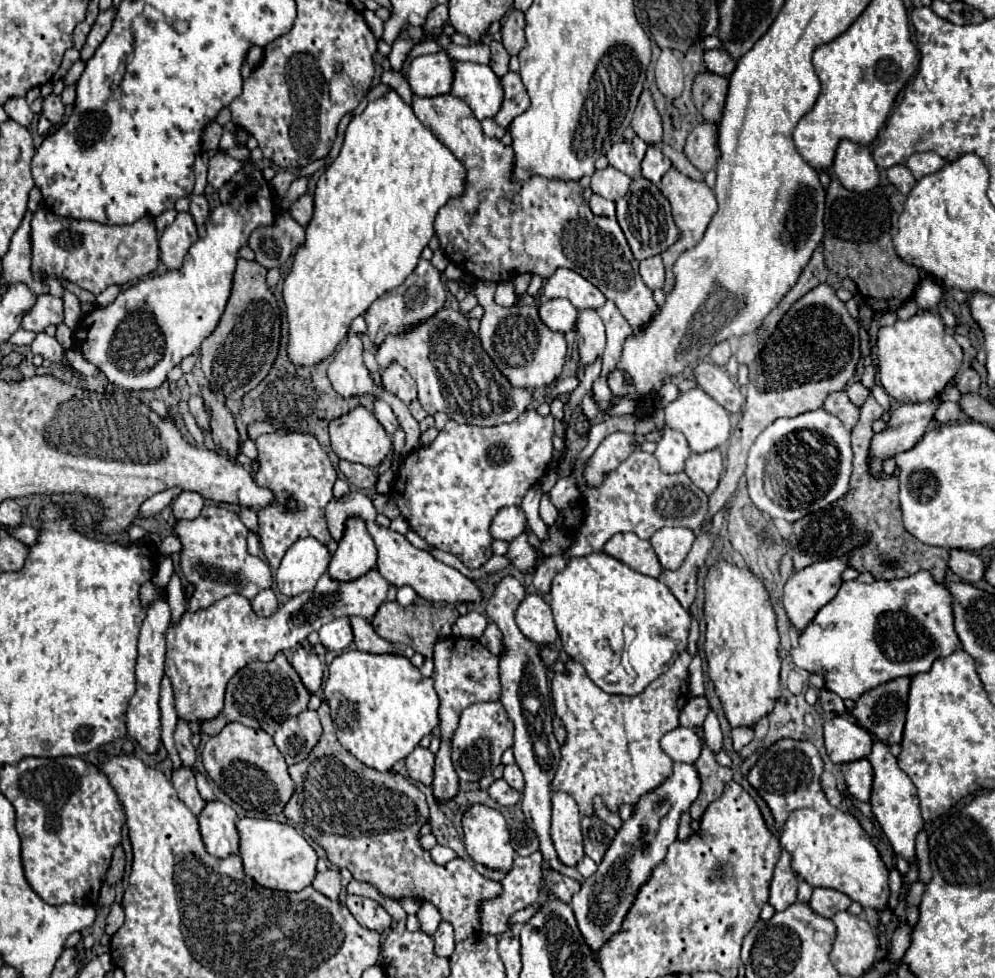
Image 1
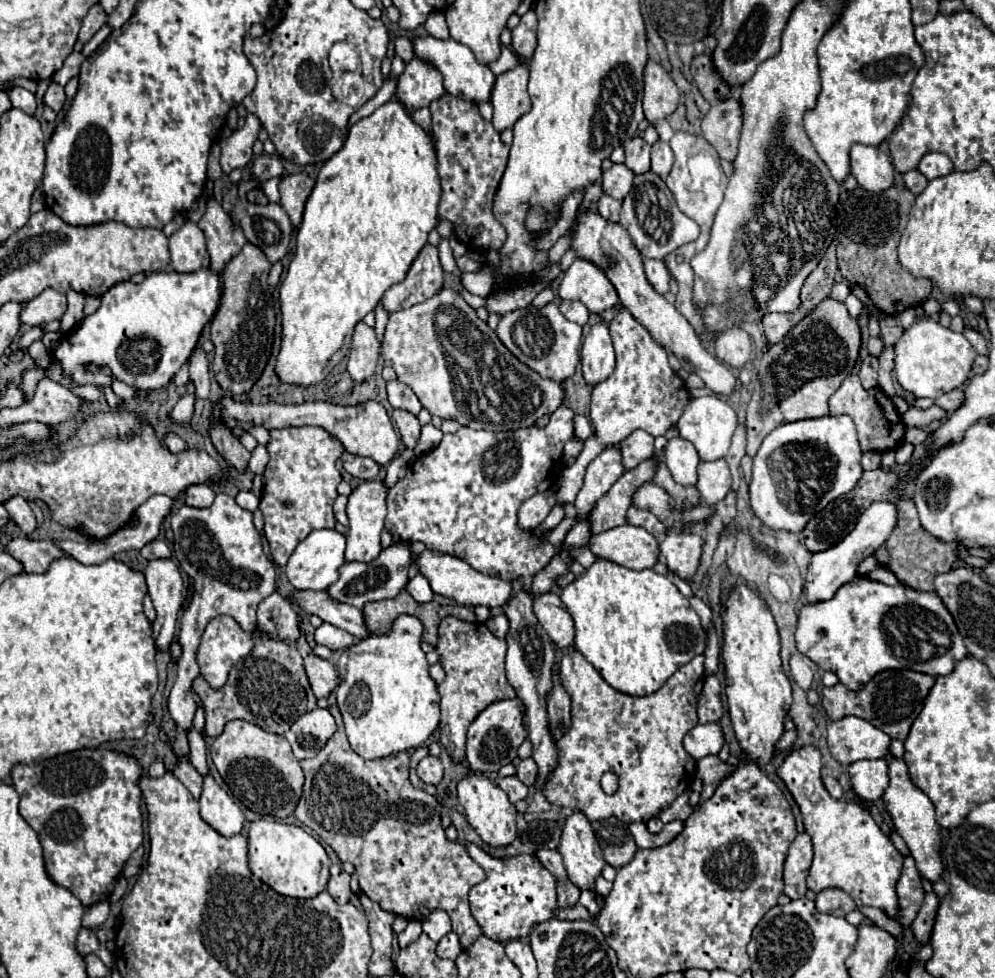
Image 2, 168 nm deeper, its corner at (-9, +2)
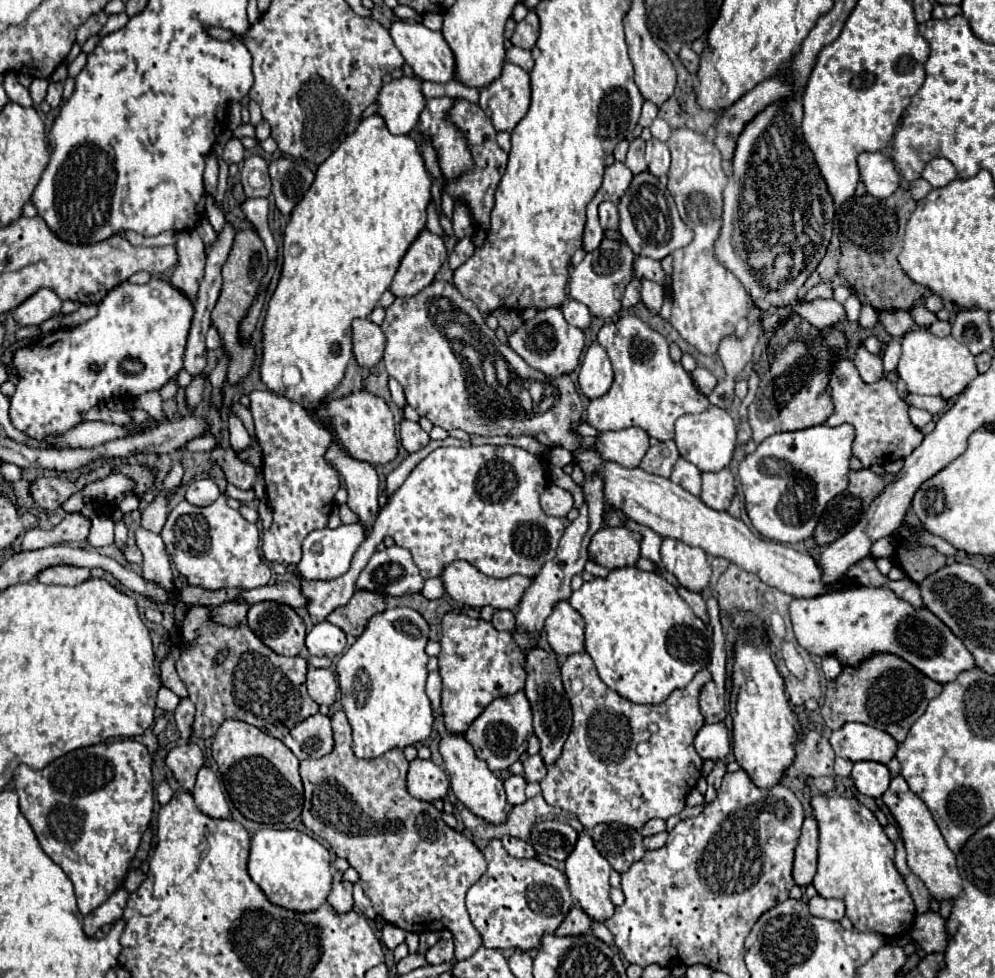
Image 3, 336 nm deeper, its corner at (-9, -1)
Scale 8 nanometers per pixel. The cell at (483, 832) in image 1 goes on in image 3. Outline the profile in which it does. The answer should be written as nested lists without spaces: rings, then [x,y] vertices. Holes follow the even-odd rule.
[[[446,735],[440,741],[440,753],[444,757],[446,769],[450,773],[450,785],[454,795],[478,817],[492,825],[502,825],[508,821],[508,803],[506,803],[506,791],[502,787],[502,781],[494,777],[494,773],[488,769],[488,765],[474,755],[472,745],[464,739],[464,735]]]

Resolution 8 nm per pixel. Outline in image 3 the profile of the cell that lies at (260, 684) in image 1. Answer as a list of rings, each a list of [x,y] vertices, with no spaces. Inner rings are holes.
[[[192,607],[182,623],[182,639],[192,645],[176,661],[176,671],[196,705],[196,737],[214,737],[226,719],[238,719],[282,739],[294,725],[318,713],[318,703],[306,691],[306,659],[274,653],[246,623],[238,629],[222,627],[208,621],[204,607]],[[222,647],[230,653],[222,665],[216,665],[214,657]]]

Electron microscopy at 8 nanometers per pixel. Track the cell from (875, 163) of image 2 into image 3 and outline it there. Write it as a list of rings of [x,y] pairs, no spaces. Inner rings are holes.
[[[860,153],[858,155],[860,181],[866,185],[866,191],[876,199],[890,197],[900,183],[900,175],[896,181],[894,161],[882,153]]]

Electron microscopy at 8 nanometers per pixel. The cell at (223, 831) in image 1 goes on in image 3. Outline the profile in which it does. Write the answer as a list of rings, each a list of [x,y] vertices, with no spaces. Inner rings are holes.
[[[202,767],[194,787],[194,799],[198,809],[212,819],[230,819],[230,807],[221,780],[212,769]]]

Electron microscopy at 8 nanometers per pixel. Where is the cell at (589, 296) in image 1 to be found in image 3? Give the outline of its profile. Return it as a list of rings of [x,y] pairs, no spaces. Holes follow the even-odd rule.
[[[604,239],[602,245],[596,251],[592,251],[592,255],[586,253],[586,257],[576,267],[572,267],[570,281],[568,281],[568,295],[584,303],[594,317],[608,319],[620,311],[624,289],[634,279],[632,263],[634,263],[634,253],[632,249],[628,249],[628,245],[620,245],[620,243]]]

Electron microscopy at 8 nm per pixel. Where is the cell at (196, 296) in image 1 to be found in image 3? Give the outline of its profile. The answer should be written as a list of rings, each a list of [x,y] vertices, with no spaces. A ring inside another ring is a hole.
[[[152,277],[146,285],[132,285],[128,281],[118,285],[98,303],[98,315],[88,319],[84,325],[64,331],[58,329],[52,335],[40,339],[34,347],[16,351],[14,365],[18,369],[20,381],[16,385],[16,393],[10,399],[12,425],[34,439],[44,439],[46,435],[64,433],[70,427],[78,425],[80,413],[88,411],[92,405],[104,403],[110,397],[138,397],[146,391],[160,389],[182,369],[192,313],[192,299],[164,279]],[[92,363],[98,363],[102,371],[92,373]]]

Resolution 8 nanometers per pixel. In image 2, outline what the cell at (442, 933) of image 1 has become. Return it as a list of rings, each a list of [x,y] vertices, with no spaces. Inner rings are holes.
[[[454,932],[446,934],[446,936],[438,942],[438,948],[436,948],[436,954],[438,954],[440,958],[448,958],[448,960],[456,960],[460,952],[462,952],[460,940],[458,940],[458,936],[456,936]]]

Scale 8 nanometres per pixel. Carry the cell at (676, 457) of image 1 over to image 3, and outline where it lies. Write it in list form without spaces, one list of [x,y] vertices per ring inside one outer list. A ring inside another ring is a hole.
[[[680,457],[676,461],[670,481],[684,487],[692,495],[700,495],[700,469],[696,465],[692,465],[690,461],[686,461],[684,457]]]

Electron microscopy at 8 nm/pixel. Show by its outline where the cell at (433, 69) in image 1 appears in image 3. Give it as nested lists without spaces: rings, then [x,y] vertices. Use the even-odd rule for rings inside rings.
[[[400,77],[384,85],[378,95],[380,109],[388,129],[394,135],[410,133],[418,123],[422,109],[426,107],[426,97],[422,93],[422,81],[418,77]]]

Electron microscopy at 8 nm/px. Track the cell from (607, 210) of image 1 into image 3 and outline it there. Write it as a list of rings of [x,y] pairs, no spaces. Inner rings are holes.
[[[602,201],[598,207],[602,229],[618,229],[618,205],[612,201]]]

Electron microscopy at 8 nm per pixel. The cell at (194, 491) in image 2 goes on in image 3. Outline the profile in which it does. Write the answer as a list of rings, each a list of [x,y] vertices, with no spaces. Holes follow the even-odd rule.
[[[196,479],[186,489],[186,501],[192,505],[200,505],[200,507],[214,503],[218,495],[220,495],[220,489],[212,479]]]

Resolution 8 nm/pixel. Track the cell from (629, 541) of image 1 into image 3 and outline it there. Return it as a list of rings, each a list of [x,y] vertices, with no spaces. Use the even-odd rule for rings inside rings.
[[[602,527],[590,541],[590,559],[606,569],[630,567],[640,559],[642,535],[626,527]]]

